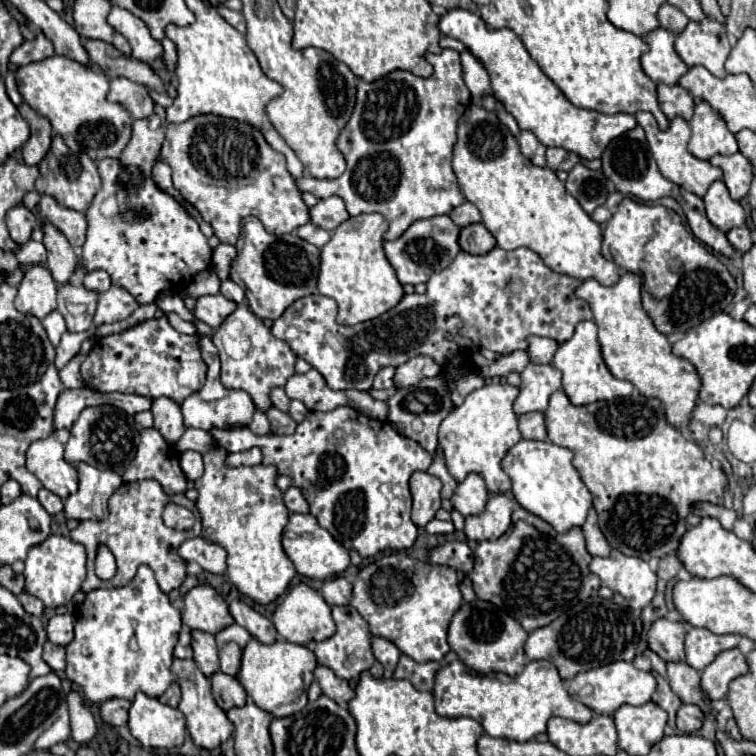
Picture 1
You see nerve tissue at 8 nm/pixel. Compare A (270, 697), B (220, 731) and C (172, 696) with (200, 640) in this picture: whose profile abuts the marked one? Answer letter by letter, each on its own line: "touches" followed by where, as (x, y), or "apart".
A: apart
B: touches (199, 668)
C: apart

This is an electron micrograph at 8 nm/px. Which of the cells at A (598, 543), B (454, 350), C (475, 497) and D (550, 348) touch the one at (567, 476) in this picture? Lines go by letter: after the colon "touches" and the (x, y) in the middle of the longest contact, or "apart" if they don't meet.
A: touches (586, 517)
B: apart
C: apart
D: apart

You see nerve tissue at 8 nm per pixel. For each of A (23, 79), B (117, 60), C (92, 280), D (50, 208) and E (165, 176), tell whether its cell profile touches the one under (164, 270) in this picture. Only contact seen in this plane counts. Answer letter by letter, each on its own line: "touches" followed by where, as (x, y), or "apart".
A: touches (106, 158)
B: apart
C: touches (103, 270)
D: touches (86, 230)
E: touches (160, 188)

